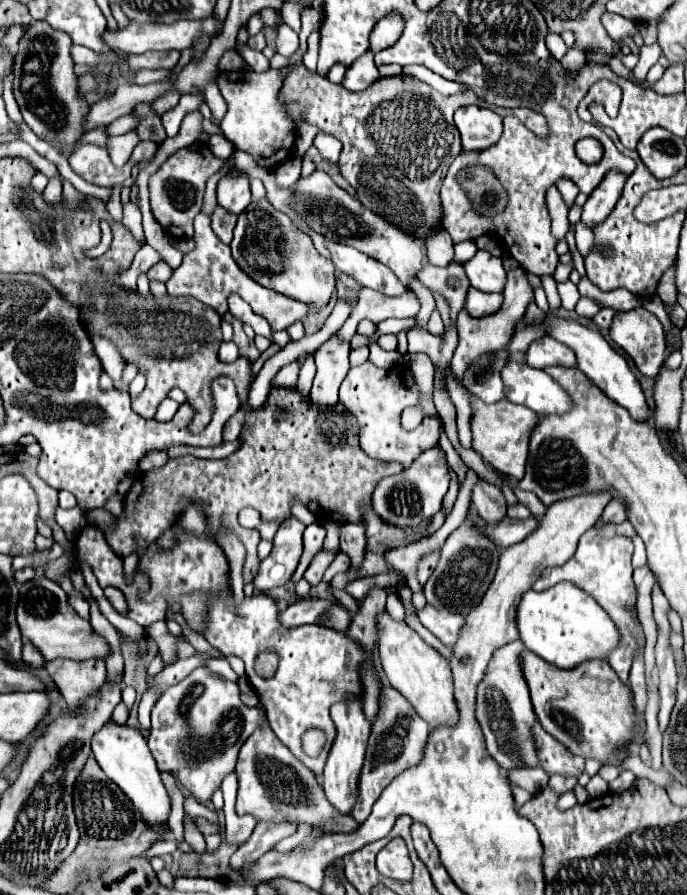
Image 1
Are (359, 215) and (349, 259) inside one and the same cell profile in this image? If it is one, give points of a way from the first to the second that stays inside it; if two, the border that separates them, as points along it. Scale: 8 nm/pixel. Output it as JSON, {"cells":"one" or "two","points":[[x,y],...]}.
{"cells":"two","points":[[327,241],[353,247],[359,250],[359,252],[378,260],[397,275],[398,281],[410,287]]}

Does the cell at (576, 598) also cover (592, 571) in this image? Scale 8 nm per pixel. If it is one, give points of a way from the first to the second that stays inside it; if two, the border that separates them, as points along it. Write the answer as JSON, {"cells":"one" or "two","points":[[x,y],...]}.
{"cells":"two","points":[[533,589],[537,592],[544,592],[556,586],[559,582],[572,582],[597,601],[597,604],[609,614],[620,632]]}

